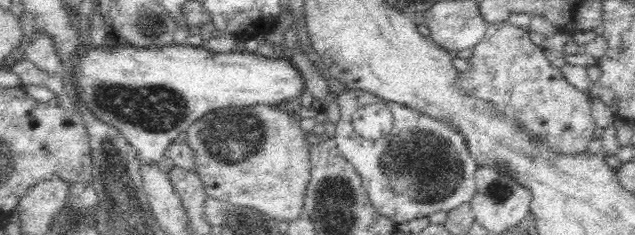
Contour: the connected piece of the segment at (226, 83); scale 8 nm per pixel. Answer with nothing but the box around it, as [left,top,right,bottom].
[73,46,307,164]

